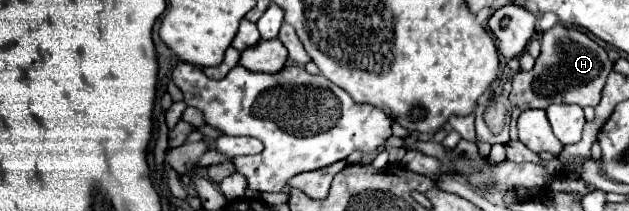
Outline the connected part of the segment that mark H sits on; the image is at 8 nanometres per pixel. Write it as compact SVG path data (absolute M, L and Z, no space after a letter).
M555 24L551 30L543 34L541 54L529 72L517 72L513 76L513 90L509 94L513 114L511 114L511 140L517 140L517 118L521 112L529 108L547 108L551 104L577 104L597 106L601 100L601 90L609 72L613 70L613 62L607 58L605 48L593 42L585 32L565 28L563 24Z

